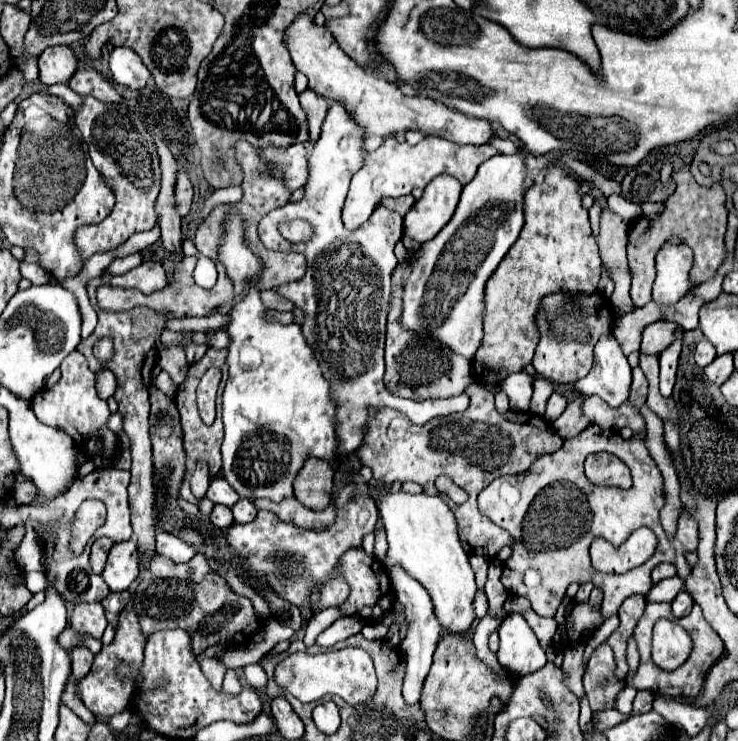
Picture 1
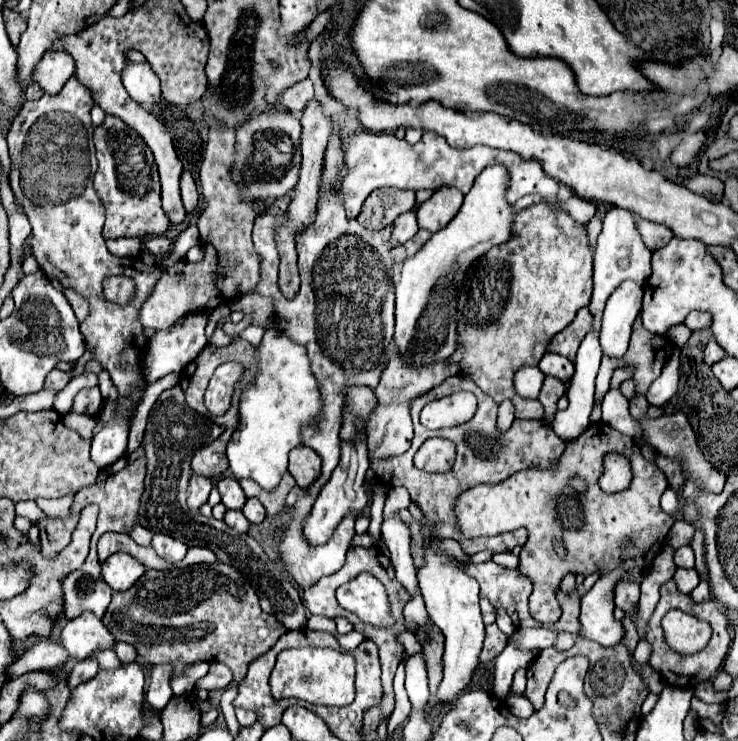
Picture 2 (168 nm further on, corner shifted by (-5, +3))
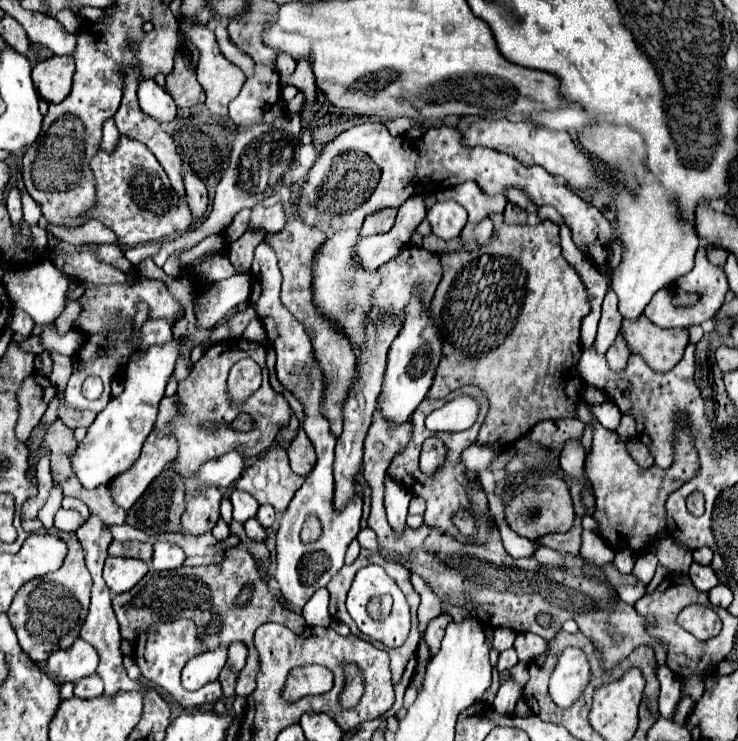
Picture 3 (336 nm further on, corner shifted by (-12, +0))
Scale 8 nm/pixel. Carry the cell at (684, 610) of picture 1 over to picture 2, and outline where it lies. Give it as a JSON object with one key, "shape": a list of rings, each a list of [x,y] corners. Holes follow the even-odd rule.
{"shape":[[[701,580],[699,586],[697,586],[689,596],[691,596],[693,602],[705,602],[705,600],[709,600],[709,598],[711,598],[711,596],[709,596],[709,584],[707,584],[705,580]]]}

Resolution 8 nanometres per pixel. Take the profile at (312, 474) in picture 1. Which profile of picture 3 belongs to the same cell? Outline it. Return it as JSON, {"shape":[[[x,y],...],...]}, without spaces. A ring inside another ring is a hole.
{"shape":[[[302,429],[298,431],[298,435],[292,439],[292,443],[288,447],[288,459],[290,459],[290,469],[296,475],[302,475],[302,477],[306,477],[312,471],[314,463],[316,463],[314,447],[306,439],[306,435],[304,435]]]}

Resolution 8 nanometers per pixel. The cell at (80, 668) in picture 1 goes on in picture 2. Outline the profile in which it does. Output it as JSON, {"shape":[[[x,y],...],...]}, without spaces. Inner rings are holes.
{"shape":[[[91,658],[91,660],[85,660],[85,662],[81,660],[81,662],[73,664],[73,668],[71,668],[71,672],[69,672],[69,680],[67,680],[69,688],[73,690],[77,684],[91,680],[91,678],[97,674],[97,670],[99,670],[97,658]]]}

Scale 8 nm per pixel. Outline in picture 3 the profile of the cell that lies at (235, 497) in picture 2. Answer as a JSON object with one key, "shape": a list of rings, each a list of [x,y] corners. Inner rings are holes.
{"shape":[[[234,489],[230,501],[234,505],[234,521],[238,521],[238,523],[246,523],[248,519],[252,519],[260,507],[258,501],[250,493],[244,493],[238,489]]]}

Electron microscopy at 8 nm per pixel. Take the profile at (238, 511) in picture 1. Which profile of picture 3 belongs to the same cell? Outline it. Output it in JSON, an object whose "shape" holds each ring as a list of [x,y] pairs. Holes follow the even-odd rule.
{"shape":[[[262,505],[260,509],[258,509],[258,515],[256,515],[256,519],[260,521],[260,525],[262,527],[272,527],[274,525],[274,521],[276,521],[276,511],[272,509],[272,505]]]}

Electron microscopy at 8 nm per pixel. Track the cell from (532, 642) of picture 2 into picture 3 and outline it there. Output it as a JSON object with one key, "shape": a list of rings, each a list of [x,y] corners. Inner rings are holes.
{"shape":[[[508,649],[504,653],[498,655],[498,663],[496,663],[496,669],[498,671],[504,671],[504,669],[510,669],[518,663],[518,657],[516,657],[516,651],[514,649]]]}

